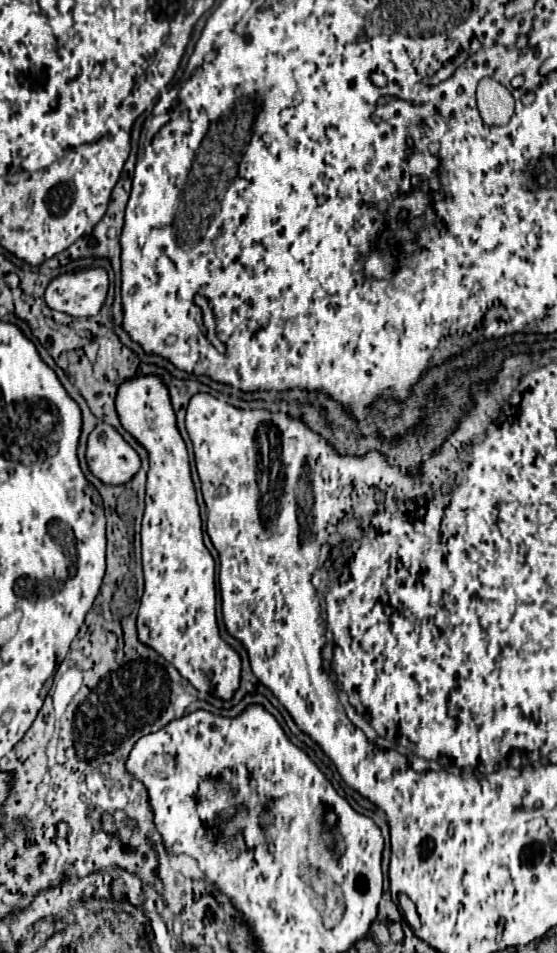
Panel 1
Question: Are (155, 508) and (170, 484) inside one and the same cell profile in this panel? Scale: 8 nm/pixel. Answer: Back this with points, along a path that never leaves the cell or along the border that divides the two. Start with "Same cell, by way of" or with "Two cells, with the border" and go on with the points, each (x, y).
Same cell, by way of (162, 497)

